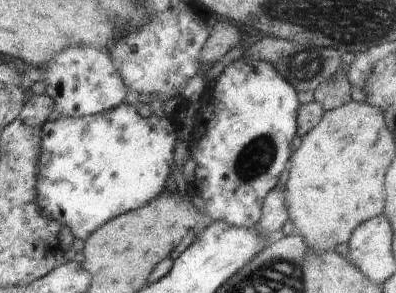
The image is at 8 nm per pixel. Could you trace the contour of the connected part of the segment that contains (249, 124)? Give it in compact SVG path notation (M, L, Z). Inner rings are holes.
M241 58L232 61L219 77L202 92L194 114L192 136L188 141L190 156L195 163L193 184L203 199L202 212L214 221L221 219L235 227L254 229L261 219L263 201L279 183L287 161L291 159L291 141L298 129L297 91L293 89L271 63L261 59Z

